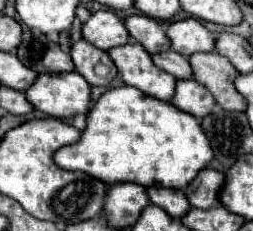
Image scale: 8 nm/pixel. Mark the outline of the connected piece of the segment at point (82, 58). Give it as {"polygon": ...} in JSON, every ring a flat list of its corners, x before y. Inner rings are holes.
{"polygon":[[80,39,80,41,76,41,76,43,72,45,70,57,72,57,72,61,74,61,76,73,80,73,90,85,108,85,110,79,118,75,118,73,114,71,114,63,110,63,108,53,102,51,102,49,96,49,94,45,86,43,84,39],[96,63,104,63,104,65,110,69,108,77,98,77,98,75,94,73,94,65,96,65]]}

